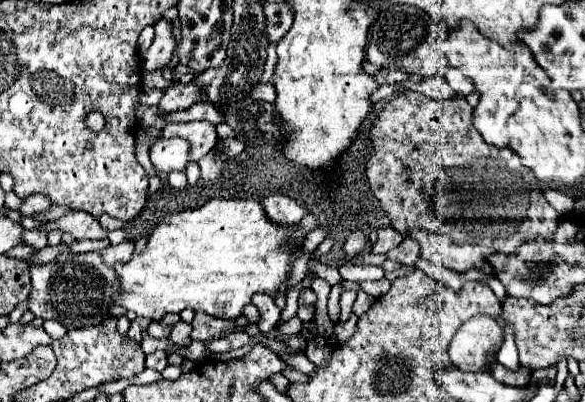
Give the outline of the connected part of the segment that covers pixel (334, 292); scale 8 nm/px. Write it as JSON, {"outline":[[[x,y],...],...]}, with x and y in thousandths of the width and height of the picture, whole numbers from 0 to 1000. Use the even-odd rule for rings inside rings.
{"outline":[[[579,706],[566,714],[559,764],[562,791],[569,803],[574,803],[579,796],[581,784],[579,746],[585,724],[586,719]]]}

